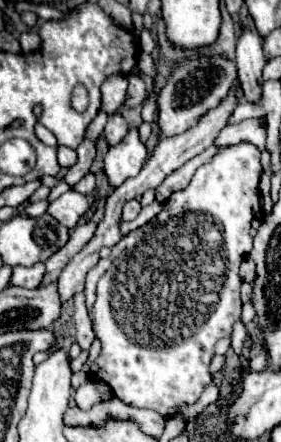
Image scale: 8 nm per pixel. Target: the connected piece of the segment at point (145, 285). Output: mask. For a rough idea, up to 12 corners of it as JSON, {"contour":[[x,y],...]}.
{"contour":[[259,149],[87,273],[91,371],[169,417],[241,315]]}

